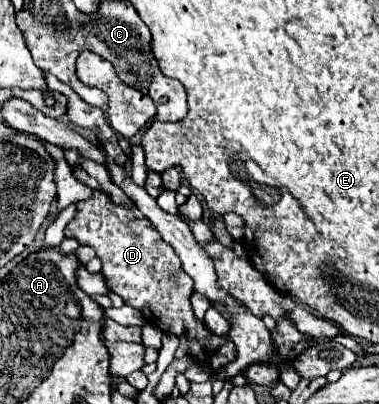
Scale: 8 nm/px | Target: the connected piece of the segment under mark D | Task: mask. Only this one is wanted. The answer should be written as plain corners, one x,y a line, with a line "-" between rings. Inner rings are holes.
93,192
93,196
85,202
77,202
77,216
67,224
65,236
73,236
79,240
79,244
89,244
95,248
97,258
103,262
103,276
109,284
109,288
125,298
125,304
141,310
145,320
153,326
157,326
163,332
171,332
177,338
187,336
187,354
203,368
211,370
211,374
221,372
227,364
235,362
235,346
229,338
221,338
207,330
203,320
199,320
191,310
190,296
193,293
193,280
182,268
182,263
175,250
159,236
159,232
151,226
151,222
139,212
129,210
123,206
117,206
111,202
111,198
103,192

